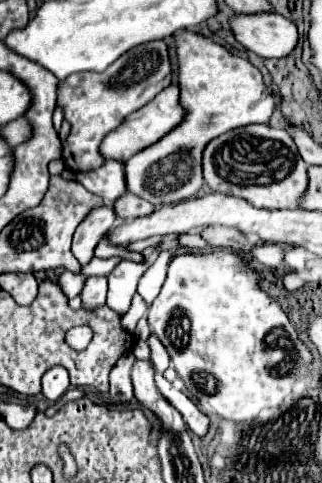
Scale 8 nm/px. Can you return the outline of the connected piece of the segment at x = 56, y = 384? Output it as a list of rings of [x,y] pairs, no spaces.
[[[55,365],[53,369],[49,369],[45,375],[43,375],[43,395],[49,399],[49,401],[57,401],[67,389],[69,389],[69,375],[67,375],[67,369],[61,367],[61,365]]]

